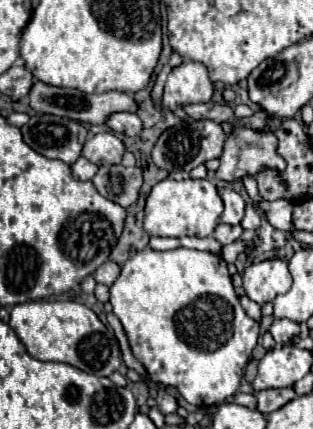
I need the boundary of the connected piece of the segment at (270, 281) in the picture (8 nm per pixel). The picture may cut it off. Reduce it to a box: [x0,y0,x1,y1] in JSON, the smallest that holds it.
[242,258,292,304]

